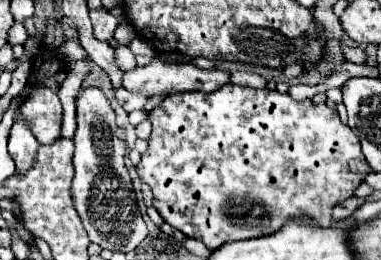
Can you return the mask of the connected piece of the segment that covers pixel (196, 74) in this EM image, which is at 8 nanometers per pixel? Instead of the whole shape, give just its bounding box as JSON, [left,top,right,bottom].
[122,57,230,97]

